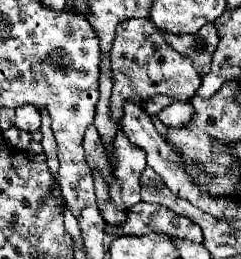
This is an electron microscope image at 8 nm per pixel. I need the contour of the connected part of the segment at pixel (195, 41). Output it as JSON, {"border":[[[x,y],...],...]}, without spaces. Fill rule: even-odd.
{"border":[[[205,25],[197,33],[191,33],[191,35],[163,33],[163,37],[165,37],[165,41],[169,41],[169,45],[173,45],[173,49],[181,51],[181,55],[189,57],[195,63],[195,69],[201,77],[205,73],[209,73],[211,57],[219,43],[219,33],[217,33],[215,25]]]}

